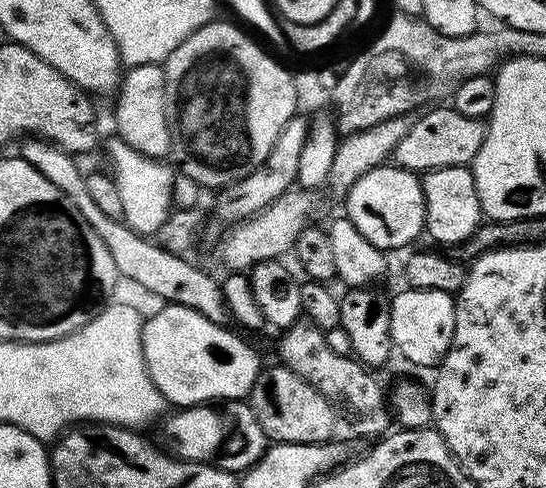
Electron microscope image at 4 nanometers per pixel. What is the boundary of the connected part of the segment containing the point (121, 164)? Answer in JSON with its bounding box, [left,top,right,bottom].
[107,138,175,234]

